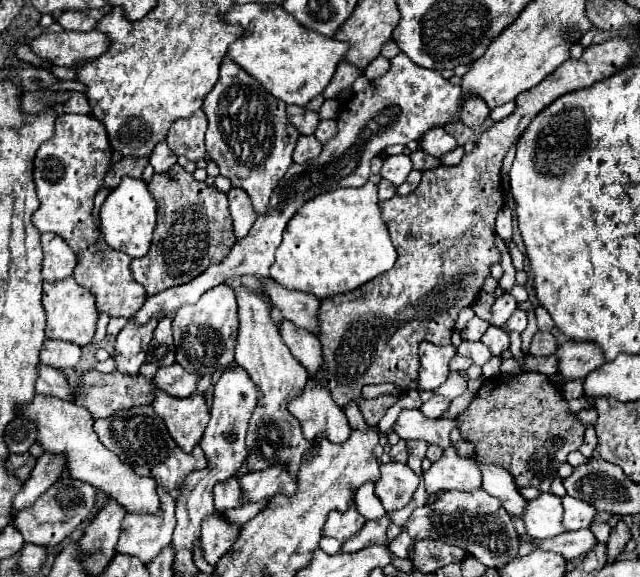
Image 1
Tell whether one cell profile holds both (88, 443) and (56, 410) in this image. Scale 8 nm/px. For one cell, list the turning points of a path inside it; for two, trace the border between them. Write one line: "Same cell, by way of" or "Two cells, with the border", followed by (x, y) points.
Same cell, by way of (67, 432)

